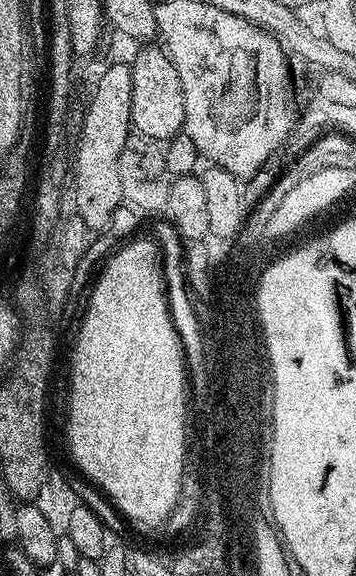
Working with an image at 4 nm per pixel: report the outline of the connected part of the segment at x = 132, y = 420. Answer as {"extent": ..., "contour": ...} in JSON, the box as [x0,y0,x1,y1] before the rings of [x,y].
{"extent":[67,236,184,528],"contour":[[[147,236],[136,237],[120,245],[102,263],[93,285],[90,287],[91,299],[87,302],[87,311],[78,323],[83,335],[73,345],[71,356],[71,399],[67,402],[67,446],[79,465],[79,470],[95,486],[100,486],[107,493],[107,498],[131,522],[140,522],[148,528],[162,527],[167,510],[175,500],[179,486],[180,455],[183,454],[183,388],[184,376],[179,366],[179,342],[175,342],[176,330],[171,330],[167,322],[167,310],[163,310],[163,290],[159,290],[159,266],[155,262],[155,250],[147,246]]]}

